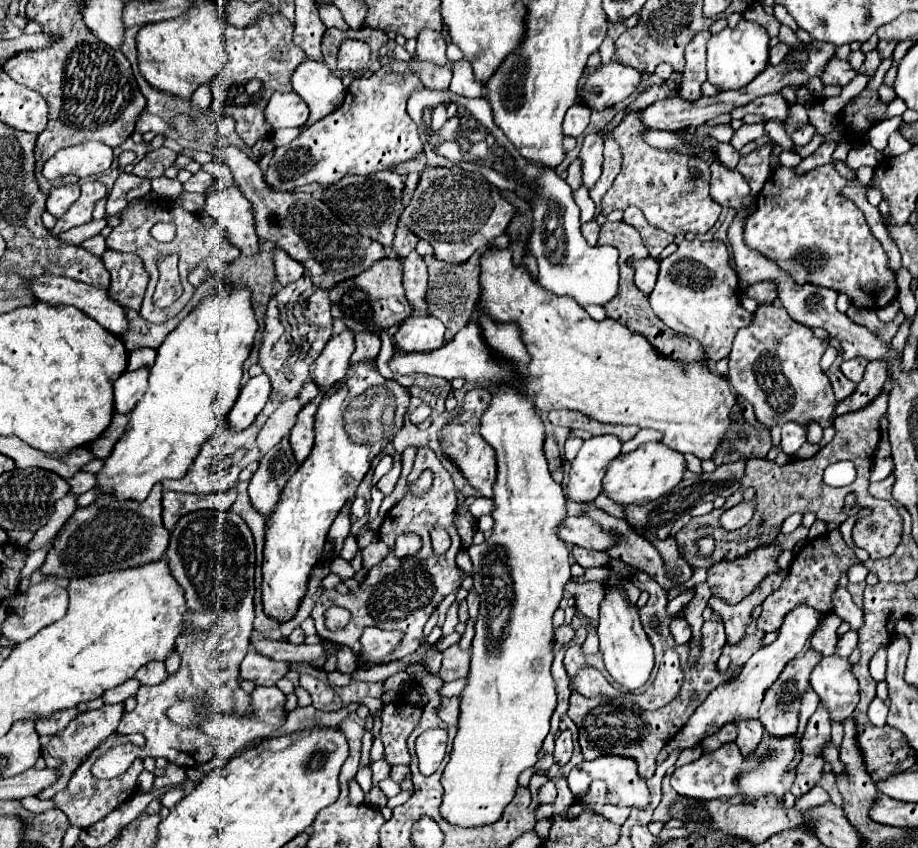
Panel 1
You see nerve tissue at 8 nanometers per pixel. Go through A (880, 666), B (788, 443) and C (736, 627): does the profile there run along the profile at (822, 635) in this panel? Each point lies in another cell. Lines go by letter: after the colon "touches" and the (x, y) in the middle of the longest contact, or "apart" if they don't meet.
A: apart
B: apart
C: apart

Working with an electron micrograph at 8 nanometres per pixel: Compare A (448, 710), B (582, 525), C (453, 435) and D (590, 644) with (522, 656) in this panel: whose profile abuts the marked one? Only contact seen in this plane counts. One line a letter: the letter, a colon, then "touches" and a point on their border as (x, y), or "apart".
A: touches (459, 710)
B: touches (558, 535)
C: touches (489, 444)
D: apart

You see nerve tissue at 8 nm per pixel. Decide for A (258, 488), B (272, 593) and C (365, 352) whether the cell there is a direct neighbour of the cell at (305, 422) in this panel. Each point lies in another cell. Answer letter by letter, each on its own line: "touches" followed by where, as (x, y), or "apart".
A: touches (292, 450)
B: touches (313, 437)
C: apart

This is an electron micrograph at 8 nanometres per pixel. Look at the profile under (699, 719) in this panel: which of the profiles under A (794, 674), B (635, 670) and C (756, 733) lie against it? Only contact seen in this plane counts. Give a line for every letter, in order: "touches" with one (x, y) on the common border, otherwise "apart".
A: touches (772, 684)
B: apart
C: touches (745, 719)

